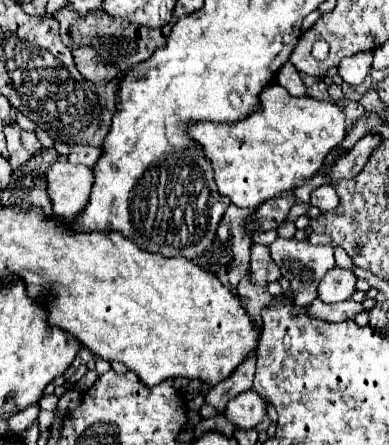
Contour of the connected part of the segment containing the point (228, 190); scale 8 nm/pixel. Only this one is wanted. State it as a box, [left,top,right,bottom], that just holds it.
[190,83,346,209]

